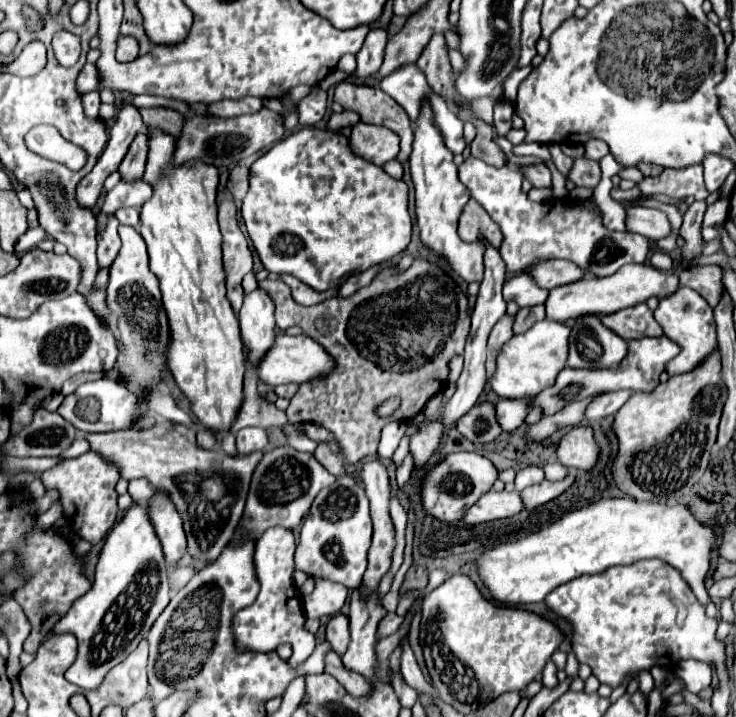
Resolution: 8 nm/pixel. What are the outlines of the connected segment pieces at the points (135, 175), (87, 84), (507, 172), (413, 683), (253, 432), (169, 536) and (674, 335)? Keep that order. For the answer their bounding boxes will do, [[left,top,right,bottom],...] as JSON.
[[118,133,148,183],[80,63,102,93],[458,157,648,277],[398,635,436,697],[236,427,268,455],[148,493,186,569],[654,285,718,375]]

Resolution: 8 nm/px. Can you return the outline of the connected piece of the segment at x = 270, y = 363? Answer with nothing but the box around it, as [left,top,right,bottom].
[258,335,336,387]

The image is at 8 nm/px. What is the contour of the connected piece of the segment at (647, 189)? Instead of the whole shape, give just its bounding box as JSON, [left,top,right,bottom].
[638,165,710,201]

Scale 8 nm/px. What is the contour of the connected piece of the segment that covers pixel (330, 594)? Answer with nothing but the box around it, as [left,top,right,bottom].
[304,575,348,619]

